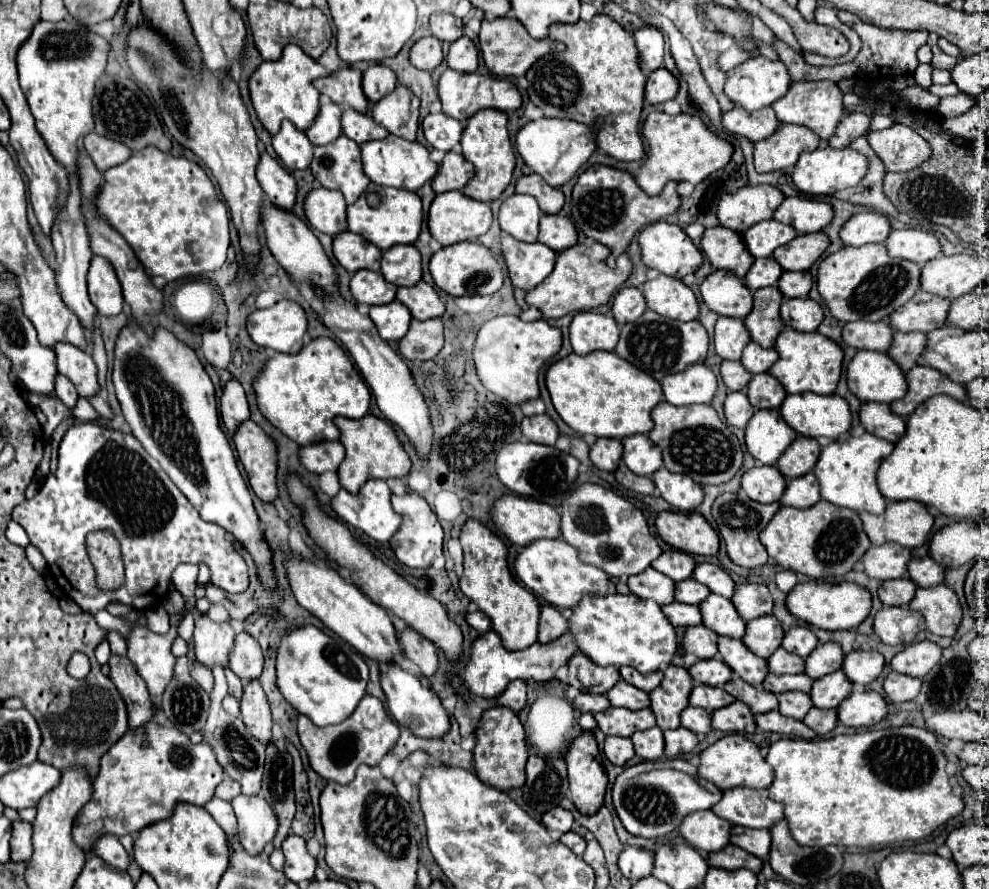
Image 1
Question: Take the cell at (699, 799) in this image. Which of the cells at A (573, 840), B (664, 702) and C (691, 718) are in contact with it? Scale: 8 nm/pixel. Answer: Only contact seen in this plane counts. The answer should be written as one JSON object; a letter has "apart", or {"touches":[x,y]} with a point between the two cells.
{"A":"apart","B":"apart","C":"apart"}

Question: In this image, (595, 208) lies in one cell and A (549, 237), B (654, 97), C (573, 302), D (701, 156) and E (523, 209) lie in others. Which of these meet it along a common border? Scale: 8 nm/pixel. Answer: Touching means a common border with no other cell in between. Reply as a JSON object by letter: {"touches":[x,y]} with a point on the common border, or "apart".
{"A":{"touches":[574,225]},"B":"apart","C":{"touches":[603,244]},"D":{"touches":[646,192]},"E":"apart"}

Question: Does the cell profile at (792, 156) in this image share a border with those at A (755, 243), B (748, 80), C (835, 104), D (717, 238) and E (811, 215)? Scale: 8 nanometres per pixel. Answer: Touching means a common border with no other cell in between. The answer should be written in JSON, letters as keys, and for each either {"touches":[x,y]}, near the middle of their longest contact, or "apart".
{"A":"apart","B":"apart","C":{"touches":[802,125]},"D":"apart","E":"apart"}

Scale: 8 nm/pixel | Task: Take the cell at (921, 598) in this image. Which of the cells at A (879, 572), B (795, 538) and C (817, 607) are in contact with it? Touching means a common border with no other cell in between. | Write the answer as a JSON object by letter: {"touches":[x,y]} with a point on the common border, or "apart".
{"A":"apart","B":"apart","C":"apart"}

